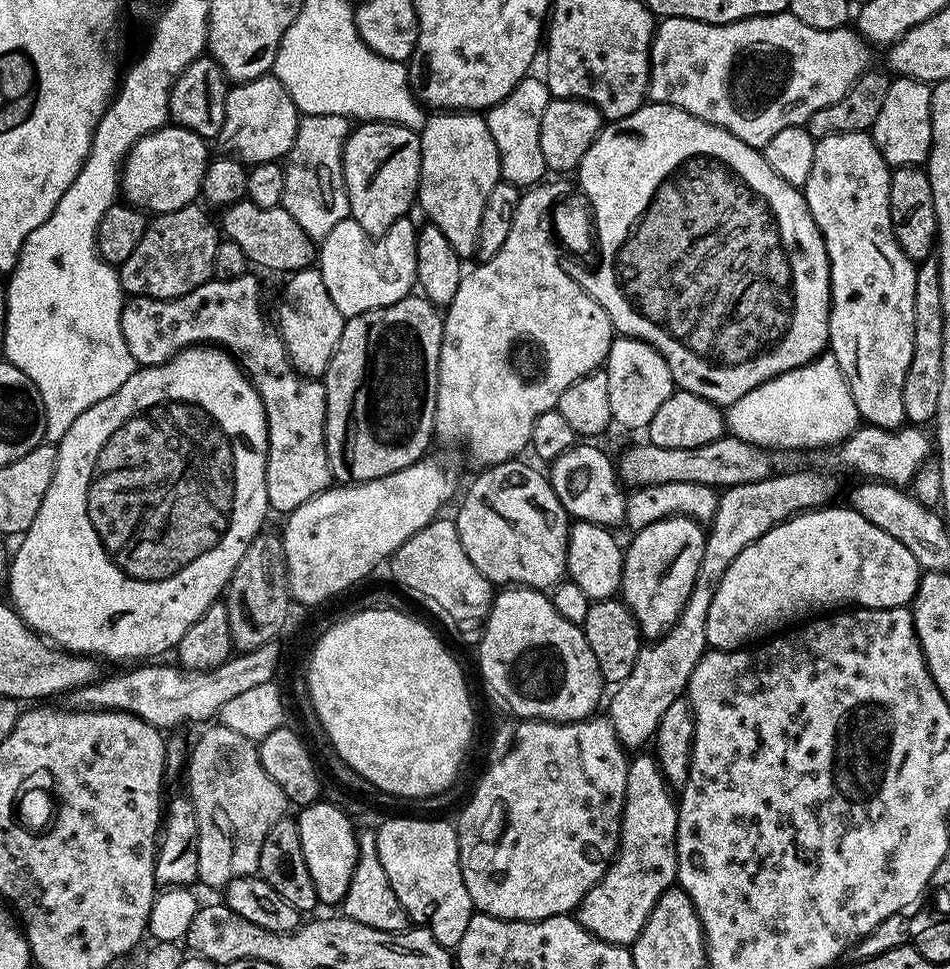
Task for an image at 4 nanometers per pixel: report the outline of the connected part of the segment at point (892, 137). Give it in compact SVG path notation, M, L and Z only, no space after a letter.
M896 78L893 81L888 84L882 110L878 110L878 118L872 123L872 141L892 168L927 165L932 149L932 88L921 80Z

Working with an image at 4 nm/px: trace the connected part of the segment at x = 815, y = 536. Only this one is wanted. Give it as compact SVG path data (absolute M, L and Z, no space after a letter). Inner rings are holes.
M813 510L775 524L730 562L726 574L722 574L722 582L718 582L714 602L710 602L710 614L706 614L709 649L743 648L845 606L902 608L911 605L922 575L914 554L910 554L898 538L862 518L862 514L852 512L849 517L824 514Z

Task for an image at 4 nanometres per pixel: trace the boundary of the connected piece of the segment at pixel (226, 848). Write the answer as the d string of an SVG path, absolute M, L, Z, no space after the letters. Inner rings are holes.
M212 722L196 740L192 752L186 756L186 773L188 772L187 795L190 797L196 817L198 818L198 880L208 888L223 890L231 880L243 876L256 876L260 871L258 858L262 854L262 842L266 842L266 834L270 834L270 826L274 822L285 819L289 811L288 799L282 794L278 782L266 774L260 762L260 751L257 745L247 740L238 730L230 730L226 725Z

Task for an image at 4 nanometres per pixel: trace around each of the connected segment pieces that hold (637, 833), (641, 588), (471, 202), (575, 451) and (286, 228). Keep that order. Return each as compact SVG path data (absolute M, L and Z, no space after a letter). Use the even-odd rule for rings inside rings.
M644 754L633 755L628 762L624 813L620 819L620 846L614 857L614 862L609 863L608 871L604 873L603 878L585 894L578 909L580 924L605 945L632 945L638 938L646 918L650 918L650 910L654 910L660 895L677 883L676 809L678 804L669 789L668 783L664 780L664 775L658 766L655 755L640 755Z
M688 515L665 516L637 531L626 544L622 599L632 612L641 637L664 635L678 614L682 614L682 606L686 606L698 574L698 562L702 562L706 532L699 523L699 519Z
M440 110L423 121L418 139L422 150L418 208L446 234L460 257L475 257L486 198L502 180L498 146L494 146L488 121L472 110Z
M593 443L575 445L551 461L548 477L555 496L571 519L615 528L625 523L628 496L620 490L622 484L613 459L610 460L604 451L590 444Z
M250 199L236 201L223 209L219 227L227 239L238 246L246 254L249 265L269 268L272 272L291 274L300 268L307 268L314 260L314 240L294 222L294 218L285 213L283 207L263 208Z

